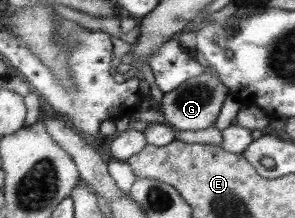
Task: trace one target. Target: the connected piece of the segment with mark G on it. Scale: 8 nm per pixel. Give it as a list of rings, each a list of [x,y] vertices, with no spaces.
[[[205,64],[204,68],[205,73],[201,76],[187,79],[184,84],[163,95],[161,113],[172,128],[200,131],[214,126],[224,100],[229,95],[229,88],[221,82],[209,65]]]

